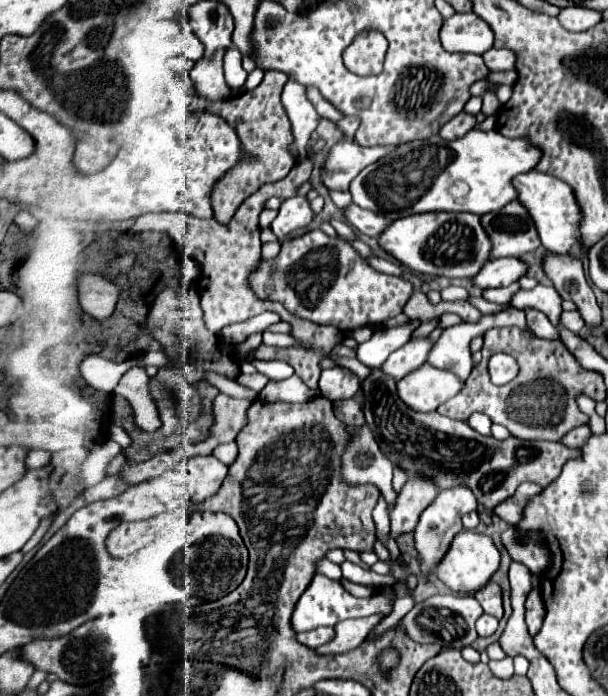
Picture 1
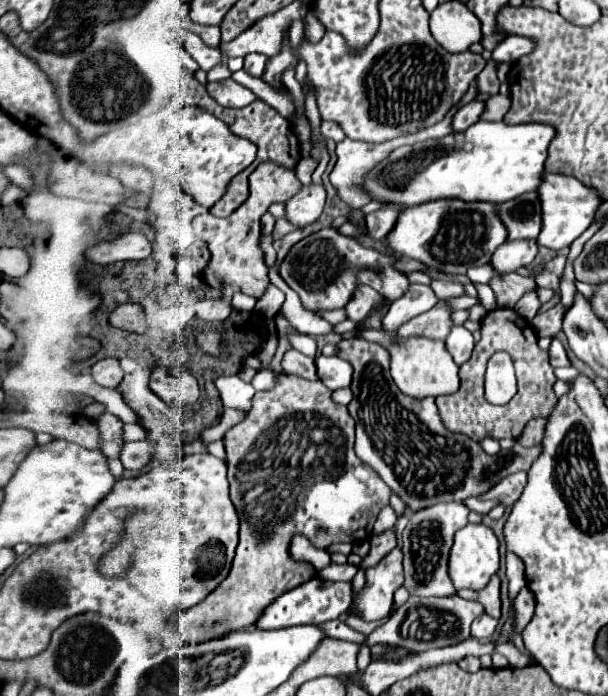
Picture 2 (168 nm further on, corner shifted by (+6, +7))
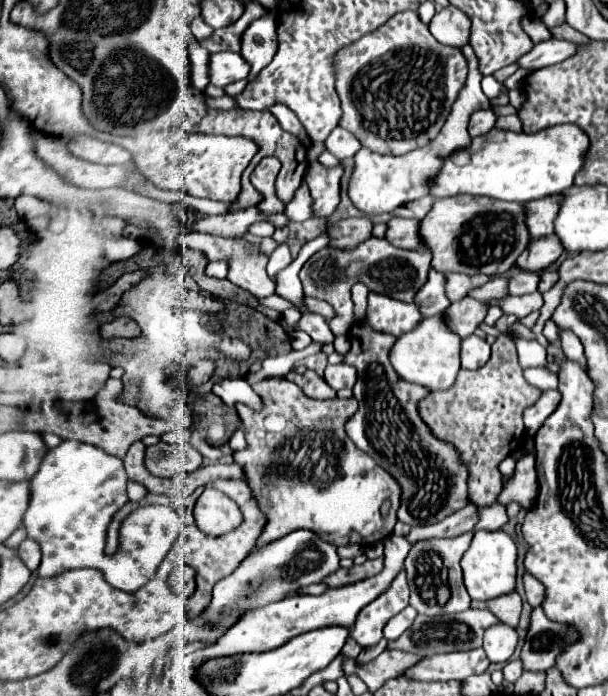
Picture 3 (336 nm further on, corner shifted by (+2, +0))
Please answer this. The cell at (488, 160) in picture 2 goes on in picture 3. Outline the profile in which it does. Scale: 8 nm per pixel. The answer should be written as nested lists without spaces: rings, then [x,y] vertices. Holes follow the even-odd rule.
[[[575,124],[545,128],[537,134],[509,132],[493,128],[481,136],[481,146],[469,150],[469,164],[455,166],[449,158],[433,182],[431,194],[437,198],[471,194],[489,196],[507,202],[531,202],[545,196],[561,194],[573,186],[575,174],[583,168],[589,150],[589,138]]]

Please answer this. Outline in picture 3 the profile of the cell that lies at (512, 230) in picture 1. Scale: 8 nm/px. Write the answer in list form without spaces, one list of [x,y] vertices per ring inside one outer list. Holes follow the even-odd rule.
[[[549,196],[549,198],[541,198],[537,202],[529,202],[527,204],[527,226],[533,238],[539,236],[549,236],[553,234],[553,222],[559,214],[559,206],[563,202],[563,196]]]

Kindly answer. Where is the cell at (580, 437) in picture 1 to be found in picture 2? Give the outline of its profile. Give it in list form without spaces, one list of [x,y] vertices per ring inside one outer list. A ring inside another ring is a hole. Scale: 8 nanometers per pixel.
[[[533,419],[533,421],[529,421],[525,431],[523,431],[523,435],[521,435],[521,443],[525,443],[525,445],[541,443],[543,437],[545,437],[545,425],[547,425],[545,419]]]

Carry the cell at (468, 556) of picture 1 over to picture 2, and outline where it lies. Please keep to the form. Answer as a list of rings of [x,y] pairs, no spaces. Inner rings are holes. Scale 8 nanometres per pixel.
[[[465,525],[455,533],[455,543],[449,553],[449,579],[453,581],[453,587],[457,591],[469,587],[469,589],[479,589],[485,587],[491,575],[495,575],[499,569],[499,541],[495,533],[485,527],[485,525]]]

